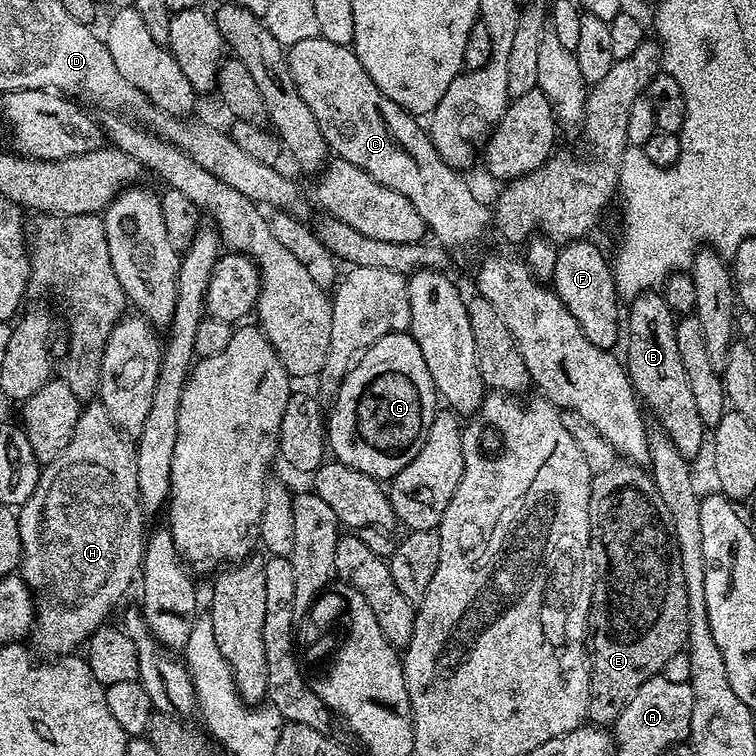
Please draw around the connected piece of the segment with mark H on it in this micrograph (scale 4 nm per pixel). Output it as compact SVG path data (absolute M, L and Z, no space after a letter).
M88 402L81 407L78 426L62 454L54 458L49 464L43 465L40 481L30 494L30 498L18 509L18 519L20 521L20 566L19 575L23 576L24 581L32 590L34 597L34 623L30 633L31 647L35 649L41 657L59 658L62 656L73 655L76 648L85 643L89 636L94 634L94 630L109 619L112 607L124 596L124 591L128 587L133 587L134 581L139 577L144 562L144 546L146 543L146 531L144 532L144 523L146 517L140 509L140 499L138 498L138 462L136 461L136 445L125 433L117 428L110 414L106 414L106 406L99 402Z

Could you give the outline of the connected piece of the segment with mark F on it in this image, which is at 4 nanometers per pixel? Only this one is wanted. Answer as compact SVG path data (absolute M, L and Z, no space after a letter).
M591 239L573 240L572 243L563 245L556 253L556 265L550 284L554 289L556 297L574 314L574 322L582 326L582 334L594 346L615 349L616 343L622 340L622 301L616 290L616 277L614 275L613 265L606 257L600 253L600 248L596 244L591 244Z

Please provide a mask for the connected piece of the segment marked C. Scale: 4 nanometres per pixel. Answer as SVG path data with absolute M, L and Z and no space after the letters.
M319 35L306 38L306 42L294 42L287 53L298 94L314 110L329 149L339 159L366 170L374 182L410 198L418 214L422 214L427 231L431 235L433 232L445 249L464 248L483 238L494 220L489 205L487 208L460 177L463 175L442 159L421 121L390 102L374 86L349 45L335 44Z

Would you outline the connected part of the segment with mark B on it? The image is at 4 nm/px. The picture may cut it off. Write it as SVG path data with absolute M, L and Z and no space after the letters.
M659 291L642 292L634 297L626 308L626 367L643 407L656 415L655 423L663 428L680 453L694 458L703 448L705 451L706 429L702 418L698 418L690 382L686 382L686 369L682 367L682 357L678 355L676 322L672 307Z

